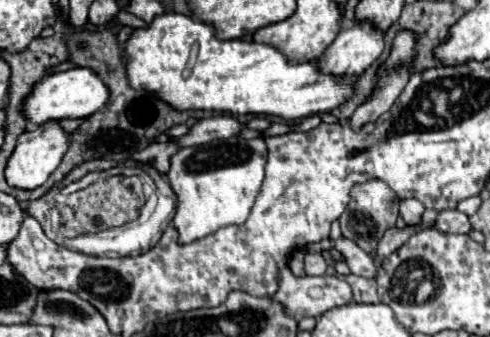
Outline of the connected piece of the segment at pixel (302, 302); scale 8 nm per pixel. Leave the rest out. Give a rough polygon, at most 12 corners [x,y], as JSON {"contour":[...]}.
{"contour":[[279,270],[271,296],[295,320],[349,304],[341,276]]}

